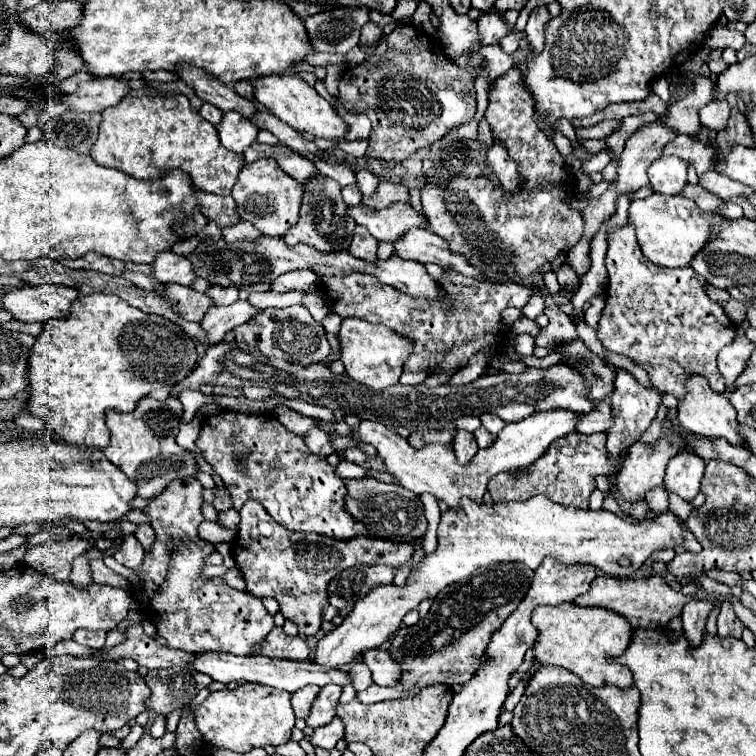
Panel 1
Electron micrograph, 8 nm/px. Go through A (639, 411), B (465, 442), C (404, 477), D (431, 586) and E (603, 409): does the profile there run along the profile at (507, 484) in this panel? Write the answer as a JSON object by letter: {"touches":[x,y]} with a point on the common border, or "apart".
{"A":{"touches":[607,449]},"B":"apart","C":{"touches":[550,444]},"D":{"touches":[547,498]},"E":{"touches":[590,433]}}

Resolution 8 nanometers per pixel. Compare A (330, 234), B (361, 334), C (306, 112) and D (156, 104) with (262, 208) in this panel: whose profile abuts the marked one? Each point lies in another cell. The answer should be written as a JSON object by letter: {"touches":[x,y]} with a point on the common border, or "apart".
{"A":{"touches":[299,211]},"B":"apart","C":"apart","D":{"touches":[236,178]}}

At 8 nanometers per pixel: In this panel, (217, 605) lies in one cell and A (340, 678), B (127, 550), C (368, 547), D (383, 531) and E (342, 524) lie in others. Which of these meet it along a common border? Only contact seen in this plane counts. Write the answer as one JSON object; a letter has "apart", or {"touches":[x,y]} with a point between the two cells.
{"A":{"touches":[224,652]},"B":{"touches":[142,564]},"C":{"touches":[253,595]},"D":"apart","E":"apart"}

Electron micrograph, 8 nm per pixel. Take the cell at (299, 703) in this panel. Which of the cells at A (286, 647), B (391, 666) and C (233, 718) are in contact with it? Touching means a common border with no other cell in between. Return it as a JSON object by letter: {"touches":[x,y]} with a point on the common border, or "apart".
{"A":"apart","B":"apart","C":{"touches":[292,708]}}

